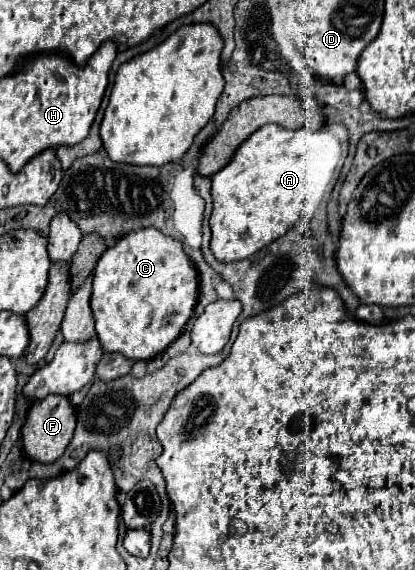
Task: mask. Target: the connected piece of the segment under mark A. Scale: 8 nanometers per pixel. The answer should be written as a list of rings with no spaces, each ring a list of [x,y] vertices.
[[[267,124],[253,132],[235,152],[231,162],[211,176],[213,188],[213,214],[211,214],[211,250],[213,256],[221,262],[243,260],[263,246],[281,238],[289,228],[293,228],[301,218],[313,218],[319,208],[329,204],[333,186],[341,174],[343,162],[347,158],[349,136],[343,126],[335,130],[317,130],[311,132],[307,128],[287,130],[279,124]]]

